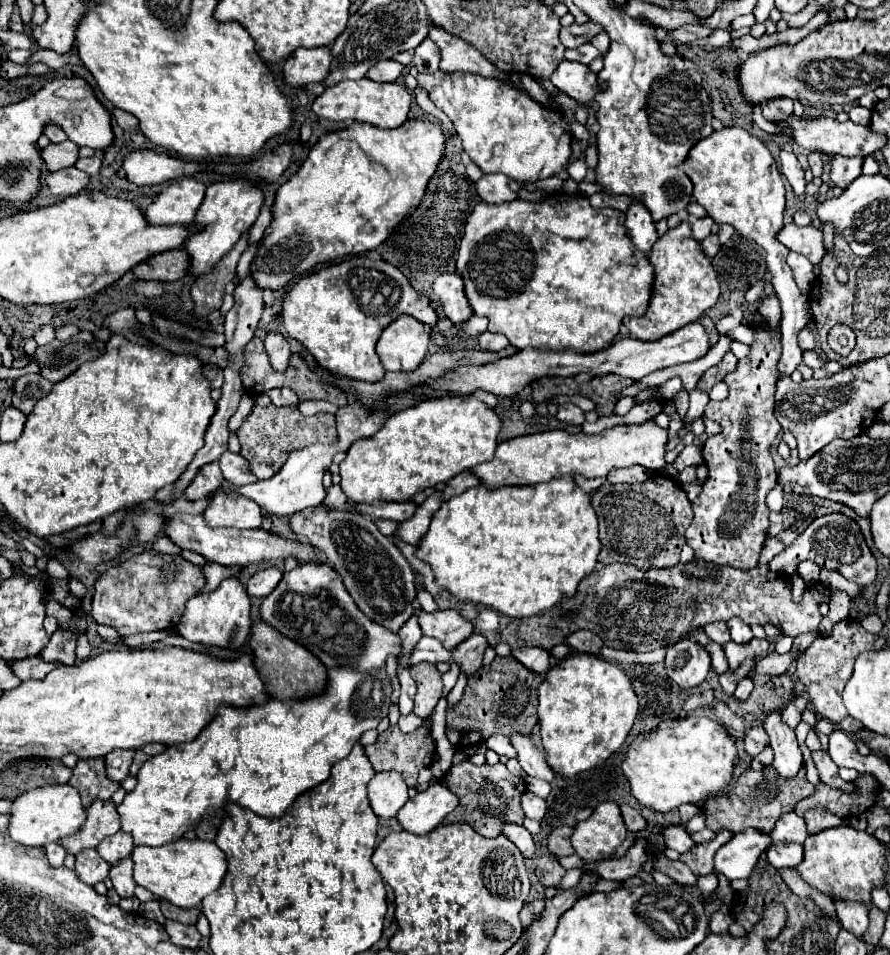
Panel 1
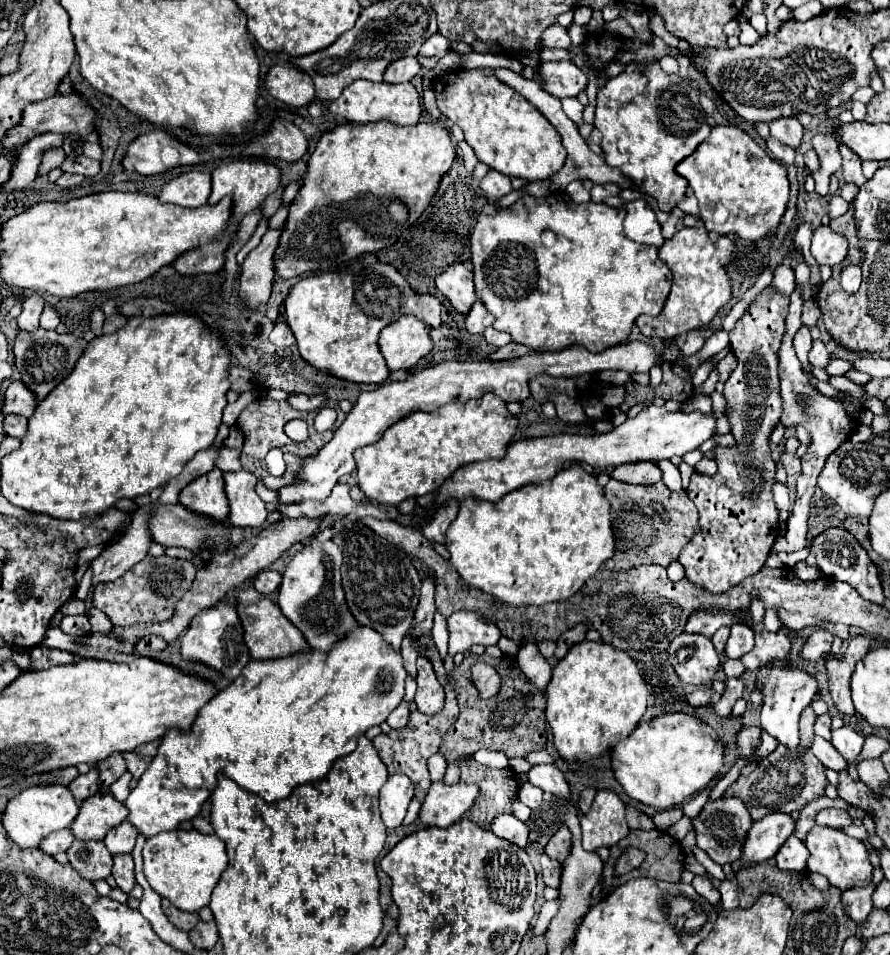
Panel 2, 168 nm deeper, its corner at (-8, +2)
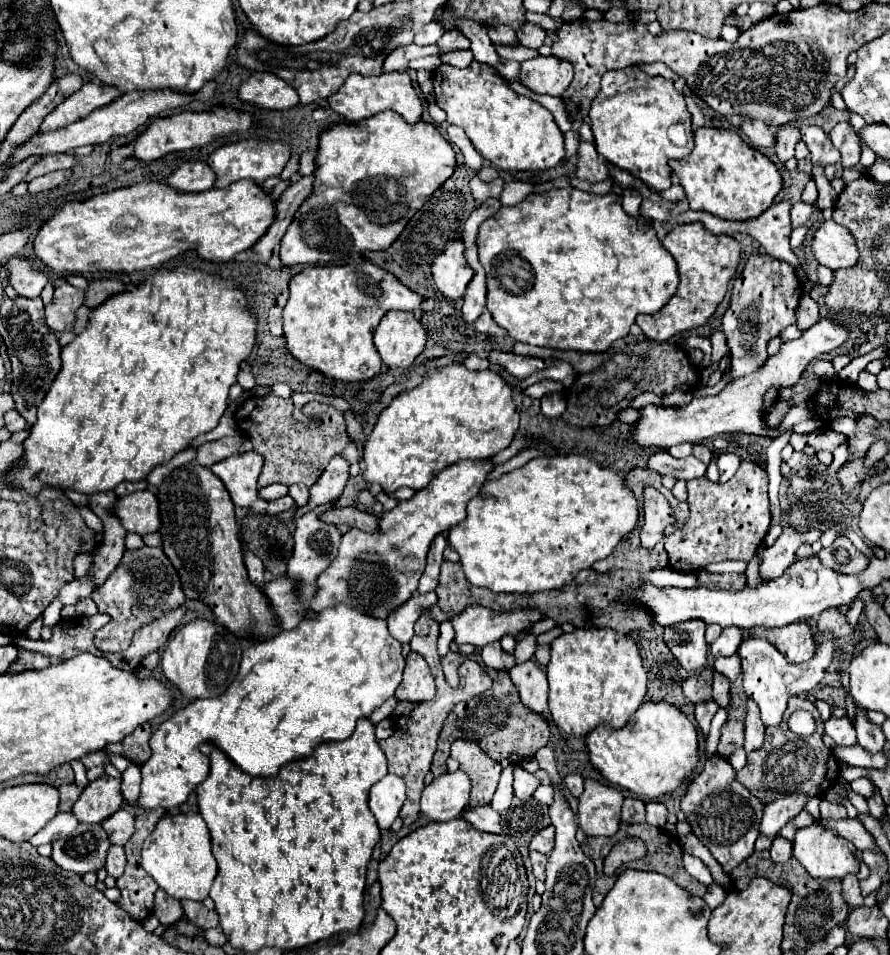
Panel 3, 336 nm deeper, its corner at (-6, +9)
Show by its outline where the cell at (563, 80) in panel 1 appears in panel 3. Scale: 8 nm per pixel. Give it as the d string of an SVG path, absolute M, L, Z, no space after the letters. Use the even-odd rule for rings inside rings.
M538 56L522 62L520 66L522 84L538 94L562 96L564 90L570 86L572 76L572 64L556 56Z

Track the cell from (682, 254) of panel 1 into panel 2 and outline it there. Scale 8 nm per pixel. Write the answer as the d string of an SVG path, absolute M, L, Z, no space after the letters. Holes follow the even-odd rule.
M700 219L694 227L684 227L674 233L674 237L658 249L660 259L670 267L674 275L672 291L658 317L640 315L636 319L636 325L640 327L642 335L668 341L692 329L706 327L718 313L718 309L730 301L731 284L726 275L726 266L732 260L734 251L735 244L726 235L720 236L716 242L710 241L708 231Z

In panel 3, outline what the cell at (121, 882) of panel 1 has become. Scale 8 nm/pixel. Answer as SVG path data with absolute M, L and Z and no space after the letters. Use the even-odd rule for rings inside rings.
M110 846L108 856L106 856L106 870L112 878L120 878L124 874L124 866L126 866L126 856L124 856L124 848L122 846Z

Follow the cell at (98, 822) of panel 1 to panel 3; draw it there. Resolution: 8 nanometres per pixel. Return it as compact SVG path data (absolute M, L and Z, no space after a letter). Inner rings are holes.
M102 776L84 788L82 796L72 808L72 814L78 818L78 822L100 824L118 812L122 808L122 802L124 798L120 792L120 780Z

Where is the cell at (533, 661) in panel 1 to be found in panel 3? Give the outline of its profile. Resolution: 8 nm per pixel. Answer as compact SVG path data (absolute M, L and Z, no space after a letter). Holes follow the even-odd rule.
M526 660L522 664L516 664L510 670L510 678L516 684L524 704L534 712L546 714L546 710L548 710L548 680L546 680L544 670L536 664L536 660Z

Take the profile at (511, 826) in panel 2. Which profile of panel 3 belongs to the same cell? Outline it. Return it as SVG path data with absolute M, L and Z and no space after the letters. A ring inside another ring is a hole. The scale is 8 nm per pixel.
M466 806L464 810L464 818L482 832L490 832L490 834L500 834L502 832L502 818L496 810L492 810L490 806L480 806L480 808L470 808Z

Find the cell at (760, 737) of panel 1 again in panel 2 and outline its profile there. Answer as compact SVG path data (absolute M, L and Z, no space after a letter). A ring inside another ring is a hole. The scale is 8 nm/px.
M742 727L738 731L738 753L740 757L750 757L760 743L760 727Z

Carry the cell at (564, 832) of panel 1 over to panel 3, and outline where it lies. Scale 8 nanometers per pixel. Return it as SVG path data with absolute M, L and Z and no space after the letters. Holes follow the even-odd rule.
M552 826L540 830L530 842L530 850L538 850L546 856L552 852L552 848L554 848L554 828Z

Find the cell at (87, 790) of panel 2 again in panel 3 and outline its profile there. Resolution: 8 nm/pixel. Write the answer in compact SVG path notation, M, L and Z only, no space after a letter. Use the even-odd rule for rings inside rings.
M66 784L66 786L60 786L58 792L60 792L60 812L68 812L74 802L80 798L82 794L82 786L76 786L76 784Z

